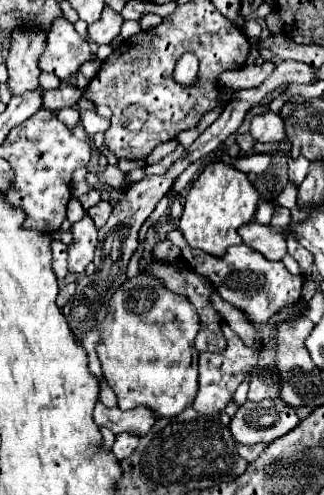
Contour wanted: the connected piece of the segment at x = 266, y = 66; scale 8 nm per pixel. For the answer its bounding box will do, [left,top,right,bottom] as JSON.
[221,61,275,91]

